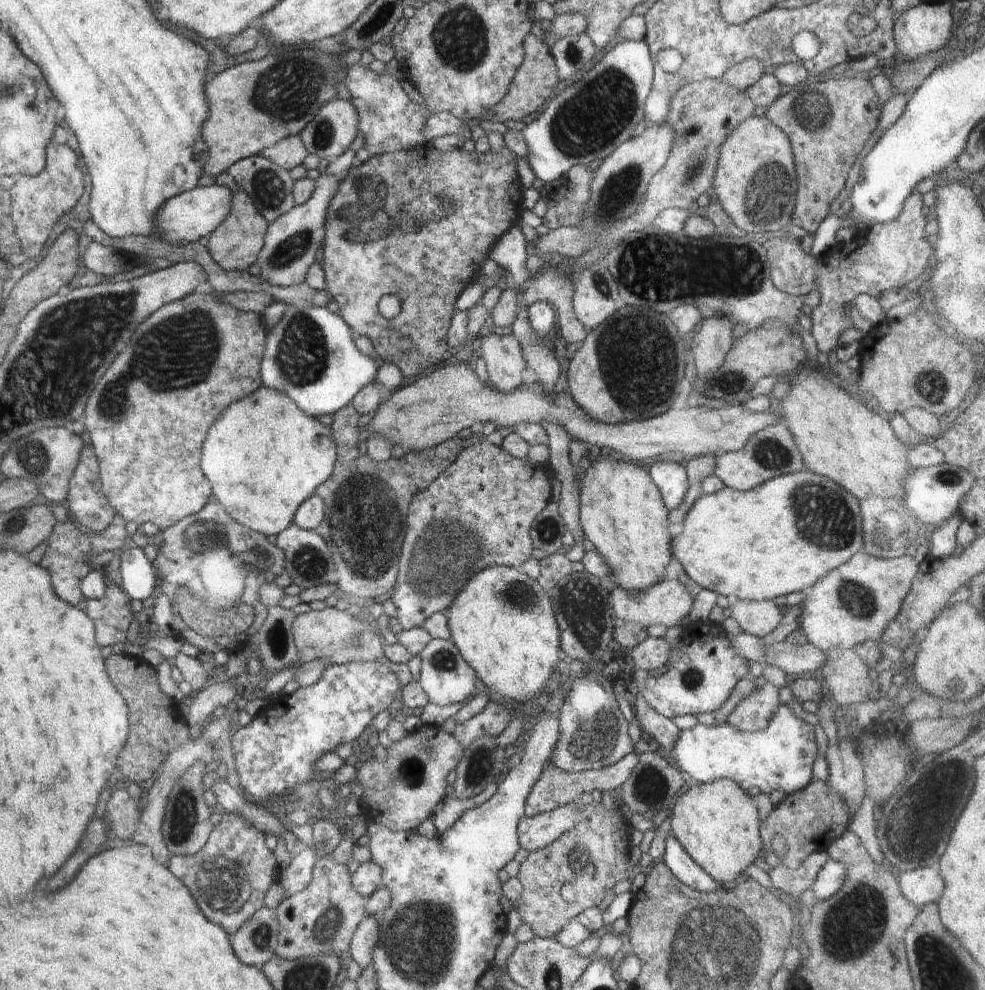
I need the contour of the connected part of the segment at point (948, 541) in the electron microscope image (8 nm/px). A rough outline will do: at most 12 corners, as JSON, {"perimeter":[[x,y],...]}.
{"perimeter":[[956,512],[930,529],[929,556],[950,558],[958,551],[956,532],[962,524]]}

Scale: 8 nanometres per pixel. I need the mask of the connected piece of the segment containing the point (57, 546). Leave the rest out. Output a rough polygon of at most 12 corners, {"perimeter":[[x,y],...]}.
{"perimeter":[[69,516],[47,538],[40,566],[76,606],[90,552],[124,550],[124,518],[88,532]]}

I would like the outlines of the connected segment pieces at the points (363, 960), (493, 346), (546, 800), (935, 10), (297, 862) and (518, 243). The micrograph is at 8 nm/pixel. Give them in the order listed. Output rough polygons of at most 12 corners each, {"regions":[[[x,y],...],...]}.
{"regions":[[[364,915],[351,938],[350,958],[373,966],[378,918]],[[497,331],[476,341],[489,385],[504,394],[527,373],[520,342]],[[636,751],[598,770],[564,772],[548,762],[528,795],[525,816],[619,789]],[[923,2],[897,16],[893,37],[906,59],[950,40],[948,2]],[[301,845],[279,879],[285,896],[312,880],[314,850]],[[516,224],[488,259],[506,268],[522,291],[532,278],[526,238]]]}

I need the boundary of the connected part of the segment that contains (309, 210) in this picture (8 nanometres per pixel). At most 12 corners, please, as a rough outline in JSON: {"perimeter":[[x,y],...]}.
{"perimeter":[[339,180],[269,223],[255,263],[274,286],[300,286],[323,247]]}

